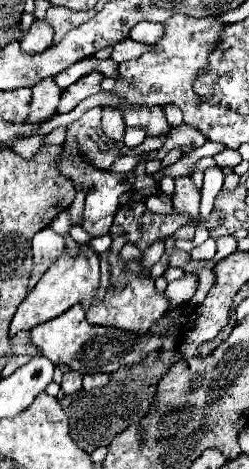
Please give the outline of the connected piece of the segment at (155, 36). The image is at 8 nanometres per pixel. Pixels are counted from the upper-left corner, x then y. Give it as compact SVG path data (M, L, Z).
M139 22L131 30L131 38L143 44L157 44L163 38L163 26L161 24L151 24L151 22Z

